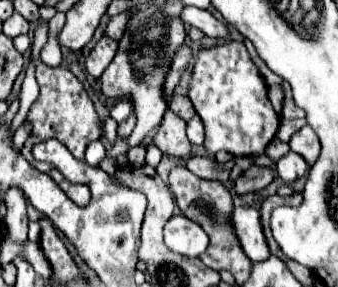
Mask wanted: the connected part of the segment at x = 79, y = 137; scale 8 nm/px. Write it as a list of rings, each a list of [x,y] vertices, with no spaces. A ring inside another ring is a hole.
[[[37,62],[35,68],[37,68],[35,72],[37,72],[37,82],[39,82],[39,86],[41,86],[41,94],[39,94],[39,98],[31,104],[31,108],[29,108],[29,112],[27,112],[25,122],[31,124],[31,134],[29,134],[29,138],[27,138],[21,154],[27,158],[27,162],[29,162],[31,166],[35,166],[37,170],[49,174],[77,206],[87,206],[87,204],[91,202],[91,190],[89,190],[89,186],[87,186],[87,184],[77,184],[77,186],[75,186],[75,184],[67,182],[59,172],[55,172],[55,170],[51,168],[51,164],[37,162],[37,160],[31,156],[31,144],[37,144],[37,142],[43,142],[43,140],[49,140],[49,138],[57,138],[57,140],[61,140],[65,146],[71,148],[71,152],[73,152],[73,156],[75,156],[77,160],[85,160],[85,148],[87,148],[87,144],[93,142],[93,140],[99,140],[99,136],[101,136],[101,132],[103,132],[103,130],[101,130],[101,120],[99,120],[99,116],[97,116],[97,112],[95,112],[95,108],[93,108],[93,102],[89,100],[83,84],[71,74],[69,68],[63,68],[63,66],[51,68],[51,66],[47,66],[47,64],[43,64],[43,62]]]

